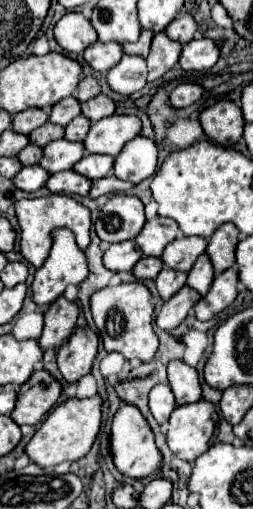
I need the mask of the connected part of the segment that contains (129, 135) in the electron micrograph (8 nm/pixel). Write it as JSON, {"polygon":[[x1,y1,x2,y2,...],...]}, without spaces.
{"polygon":[[108,116,92,124,84,146,90,154,110,154,118,156,126,142,136,138,142,130,142,122,138,116]]}

